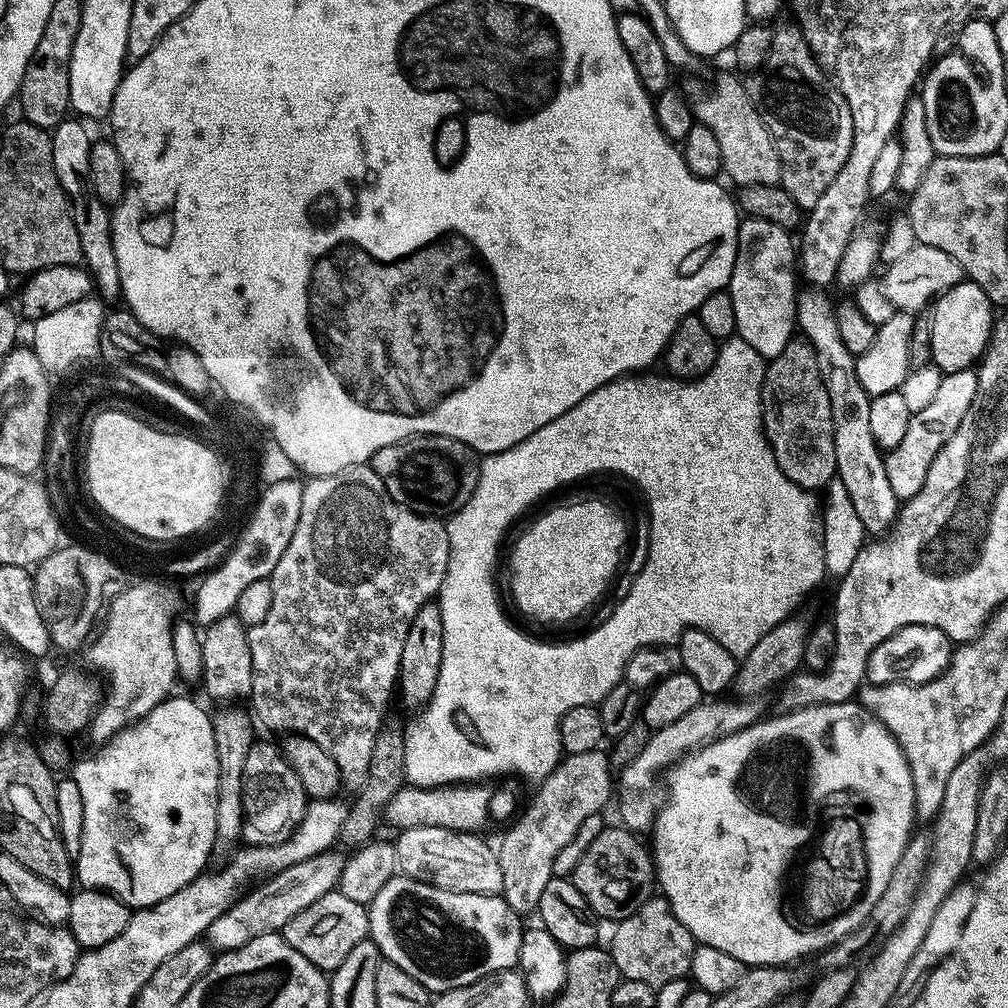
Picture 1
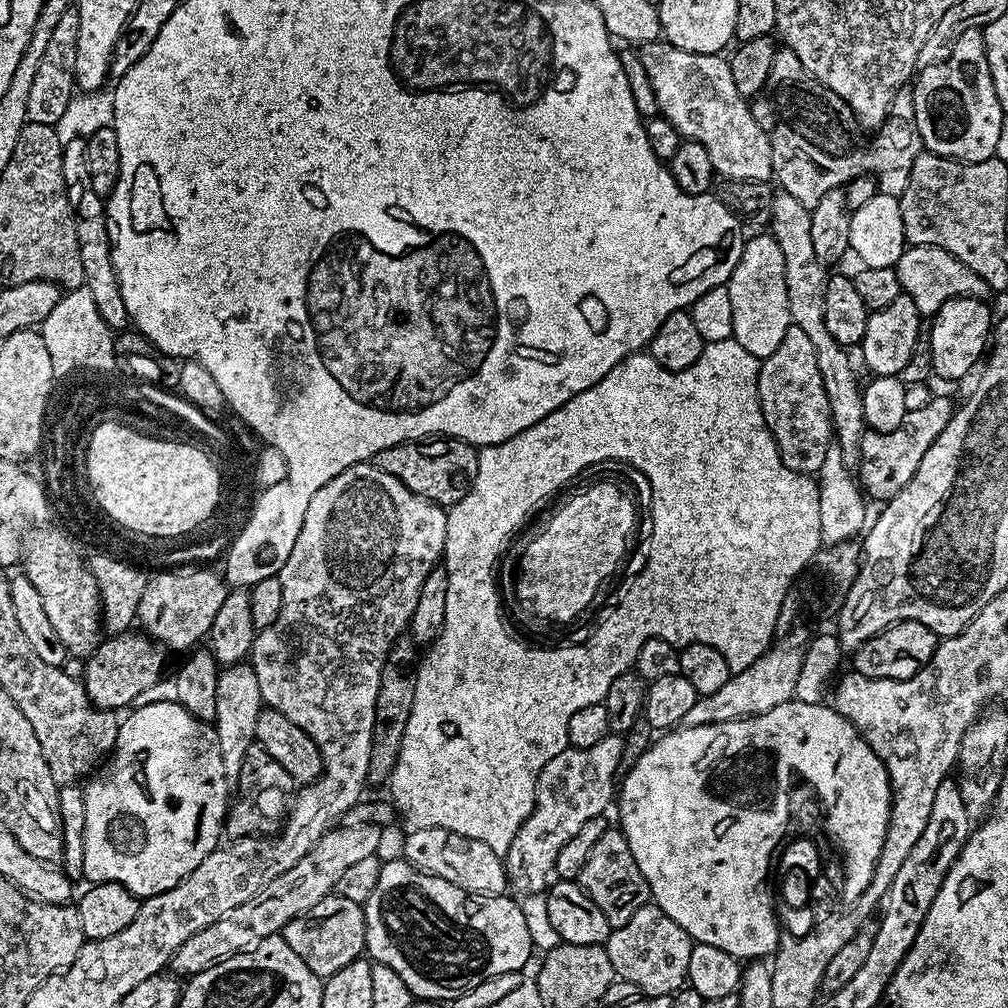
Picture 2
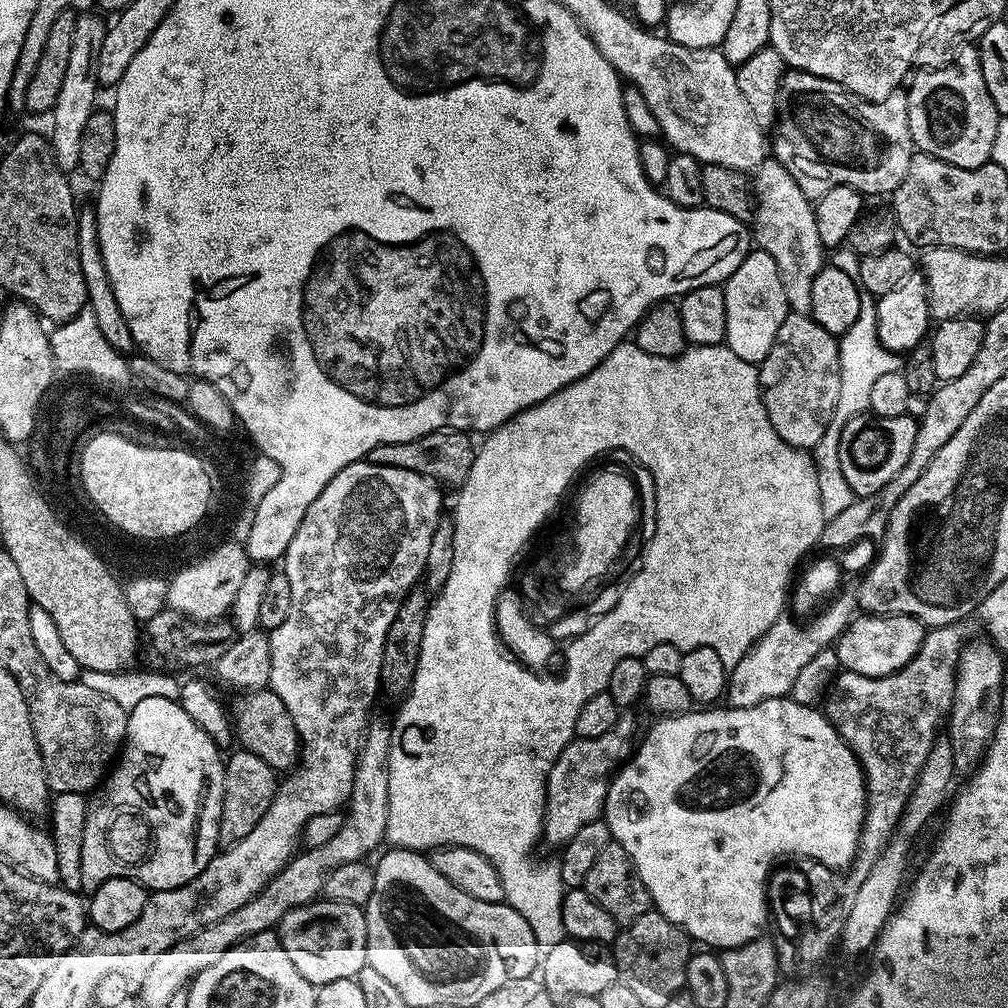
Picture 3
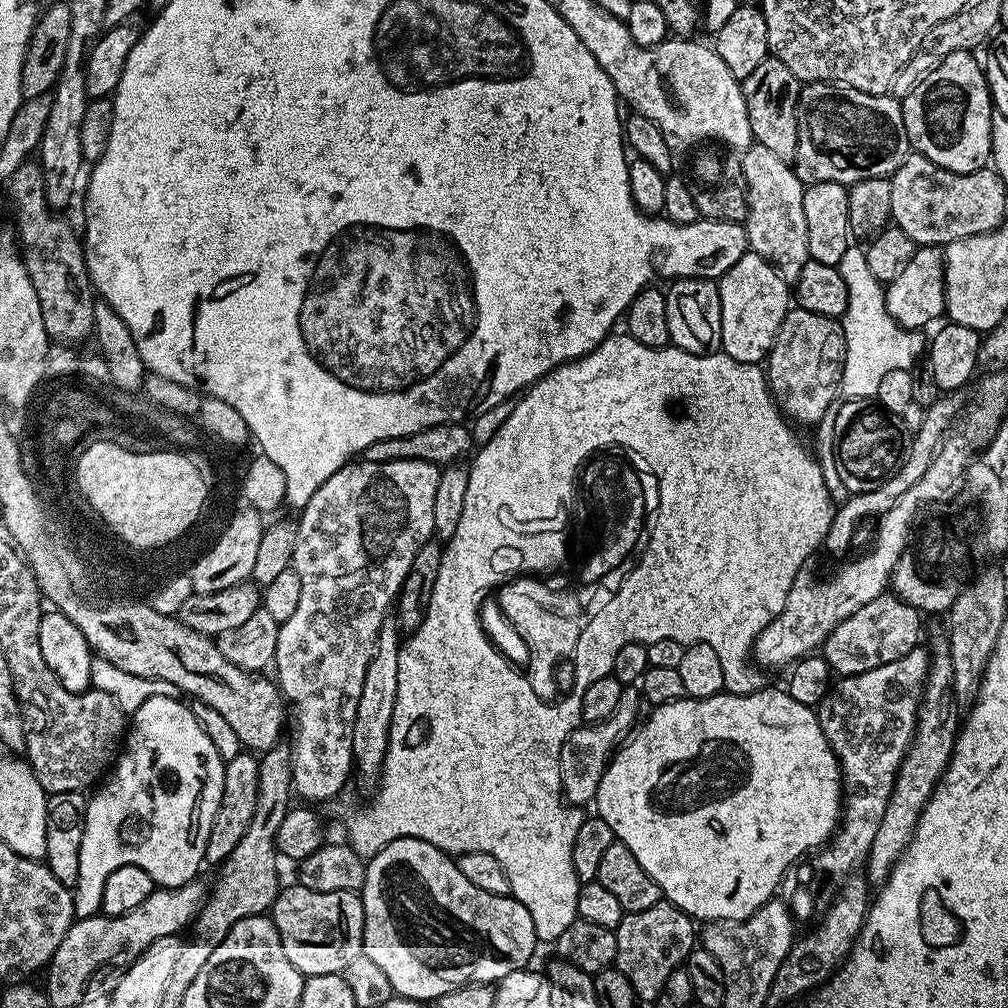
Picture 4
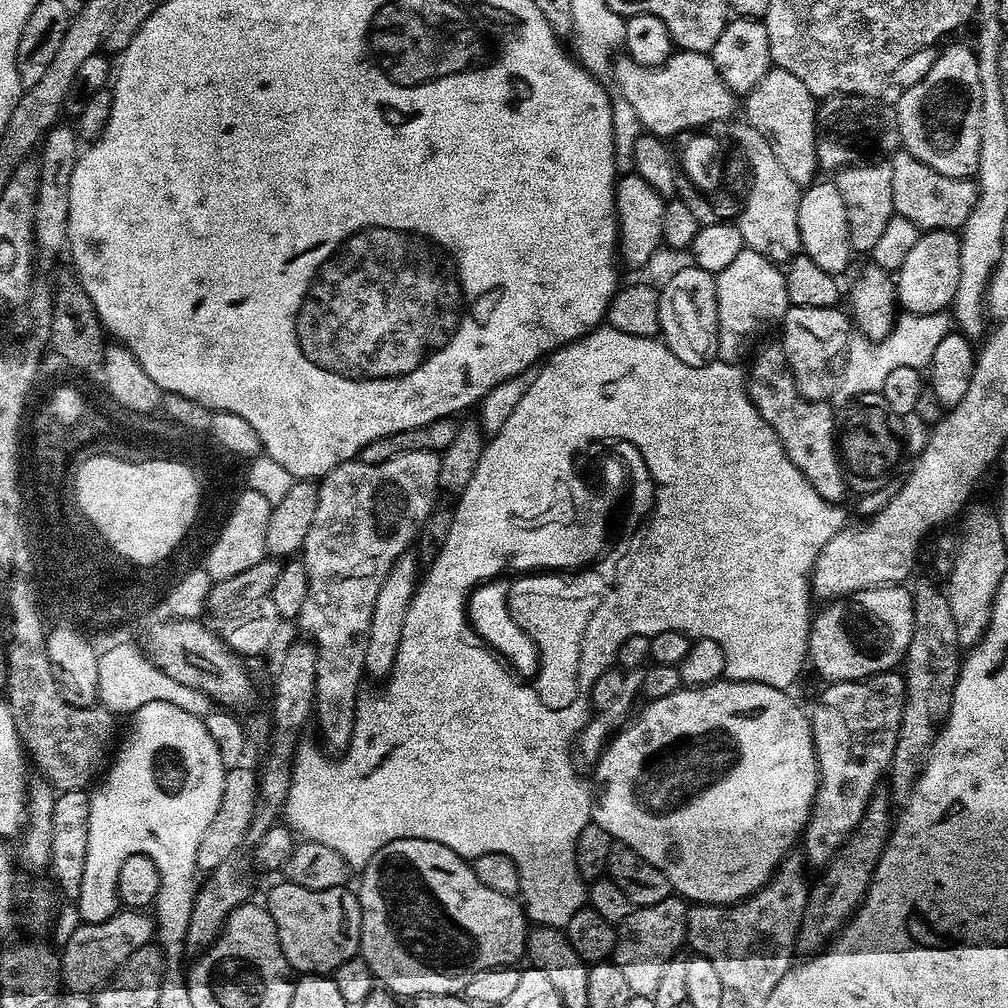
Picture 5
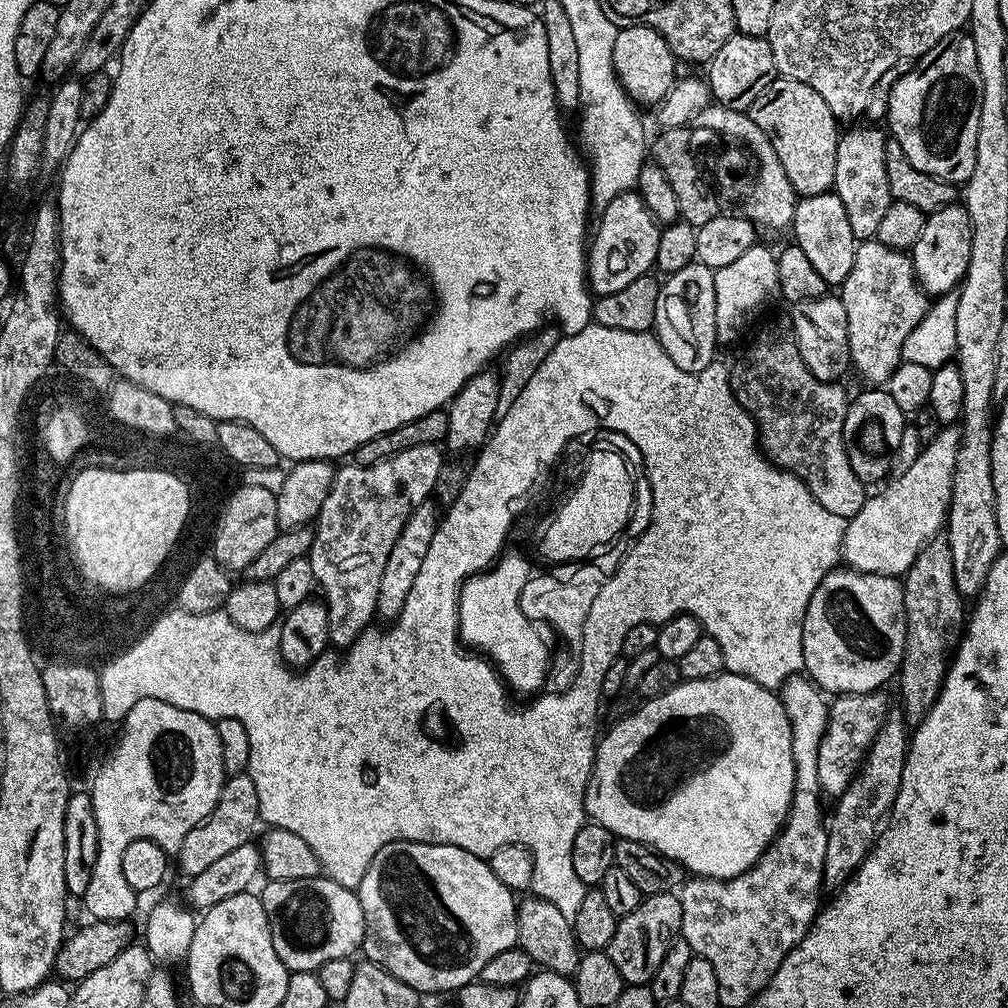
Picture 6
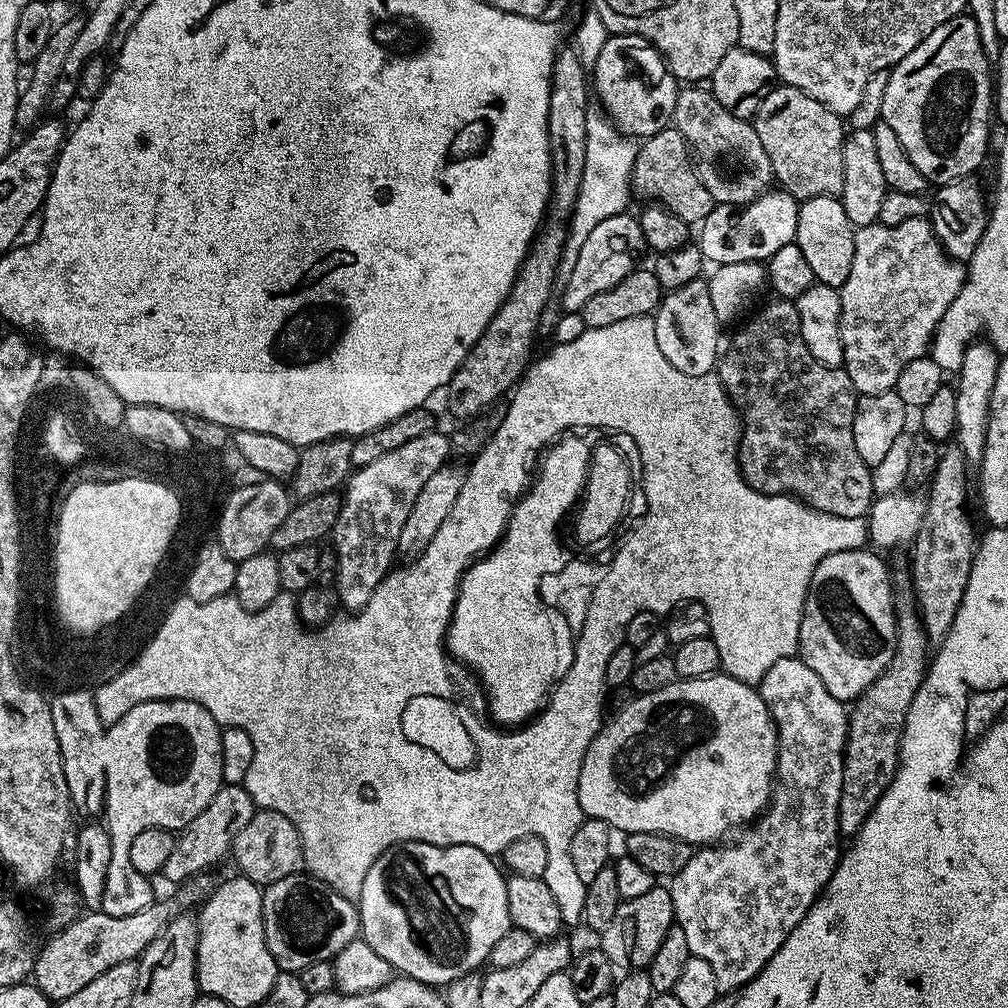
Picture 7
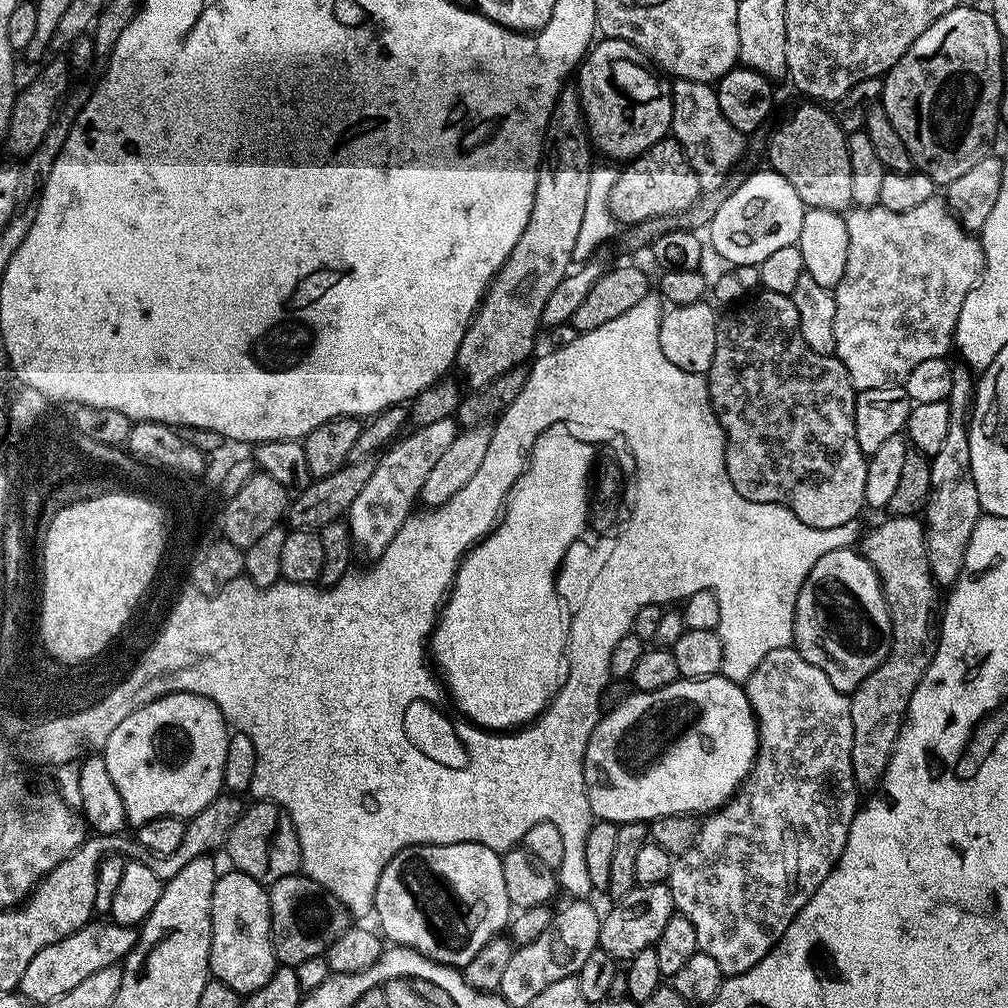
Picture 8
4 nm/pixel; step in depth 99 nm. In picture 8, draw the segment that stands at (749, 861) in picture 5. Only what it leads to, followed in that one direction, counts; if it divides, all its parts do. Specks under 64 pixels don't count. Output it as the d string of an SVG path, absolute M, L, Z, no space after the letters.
M722 675L698 678L697 680L681 678L675 680L670 686L662 686L662 690L654 690L653 692L633 691L632 696L626 698L626 702L622 702L622 706L601 715L596 728L592 731L592 737L588 739L584 755L584 789L590 802L590 810L596 820L608 820L617 826L651 822L663 816L696 816L701 814L700 812L711 814L732 797L745 777L748 776L752 763L756 760L758 744L756 716L752 713L747 691L739 683L730 681Z

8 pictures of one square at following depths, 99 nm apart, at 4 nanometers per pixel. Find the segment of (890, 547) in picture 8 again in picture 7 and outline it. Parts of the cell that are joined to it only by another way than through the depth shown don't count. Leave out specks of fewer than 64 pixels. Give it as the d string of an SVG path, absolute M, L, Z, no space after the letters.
M897 595L896 645L894 658L874 678L869 688L857 696L848 712L848 741L844 743L844 773L842 794L838 798L838 831L841 837L851 838L866 822L878 798L892 783L892 775L900 758L900 736L904 732L906 714L914 702L914 694L922 686L924 673L930 663L930 641L911 595Z

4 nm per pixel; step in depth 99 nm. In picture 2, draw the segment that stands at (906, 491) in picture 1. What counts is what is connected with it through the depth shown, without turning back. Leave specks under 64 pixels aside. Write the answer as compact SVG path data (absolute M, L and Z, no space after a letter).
M936 394L926 402L926 406L921 406L918 410L910 410L906 418L902 418L902 426L898 426L898 430L865 431L858 449L858 457L860 456L858 476L862 481L863 491L871 499L873 496L874 499L880 500L879 502L894 498L894 494L898 494L898 490L902 490L902 486L906 486L906 482L914 478L914 470L918 470L918 462L922 462L926 450L934 446L934 438L938 438L938 434L946 430L953 411L954 404L951 404L946 397Z

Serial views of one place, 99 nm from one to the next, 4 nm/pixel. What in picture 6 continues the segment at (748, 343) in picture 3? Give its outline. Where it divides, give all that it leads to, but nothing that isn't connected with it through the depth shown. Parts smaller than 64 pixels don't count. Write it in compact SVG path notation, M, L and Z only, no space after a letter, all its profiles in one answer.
M756 243L746 254L734 258L730 266L722 266L714 271L714 326L716 343L732 344L748 328L748 323L771 302L777 299L778 286L777 253Z

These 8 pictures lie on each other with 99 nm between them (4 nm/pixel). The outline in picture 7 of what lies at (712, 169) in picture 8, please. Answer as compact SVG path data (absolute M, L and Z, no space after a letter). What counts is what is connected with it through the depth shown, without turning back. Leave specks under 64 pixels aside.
M684 86L676 93L676 105L672 124L683 134L689 149L704 156L733 156L740 163L740 177L737 180L716 180L708 184L709 192L716 204L748 204L758 200L763 192L773 187L774 177L770 157L762 150L762 142L754 126L726 110L704 86Z

